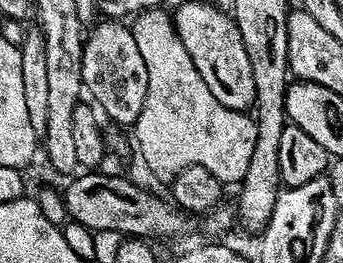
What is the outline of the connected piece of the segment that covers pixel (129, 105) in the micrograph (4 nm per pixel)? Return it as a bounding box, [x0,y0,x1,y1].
[82,18,148,126]

